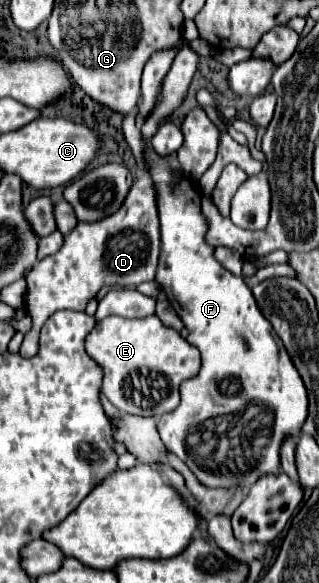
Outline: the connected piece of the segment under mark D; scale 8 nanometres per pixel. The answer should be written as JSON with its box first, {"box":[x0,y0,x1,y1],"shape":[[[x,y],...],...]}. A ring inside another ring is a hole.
{"box":[19,114,161,358],"shape":[[[129,114],[123,120],[123,134],[137,160],[137,178],[127,194],[123,206],[97,222],[79,222],[77,228],[65,236],[65,244],[57,254],[45,256],[27,274],[27,314],[33,318],[31,330],[25,334],[19,354],[31,358],[37,352],[39,330],[43,322],[57,310],[85,310],[87,302],[103,286],[139,286],[141,282],[155,280],[155,270],[159,264],[161,238],[159,238],[159,218],[155,188],[151,188],[151,176],[143,168],[143,140],[136,126],[136,115]]]}

